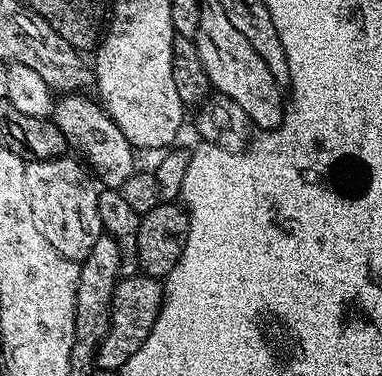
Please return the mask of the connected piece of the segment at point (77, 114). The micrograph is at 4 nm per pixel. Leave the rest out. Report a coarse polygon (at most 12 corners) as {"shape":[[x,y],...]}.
{"shape":[[61,96],[52,118],[99,184],[119,190],[135,148],[95,100]]}

